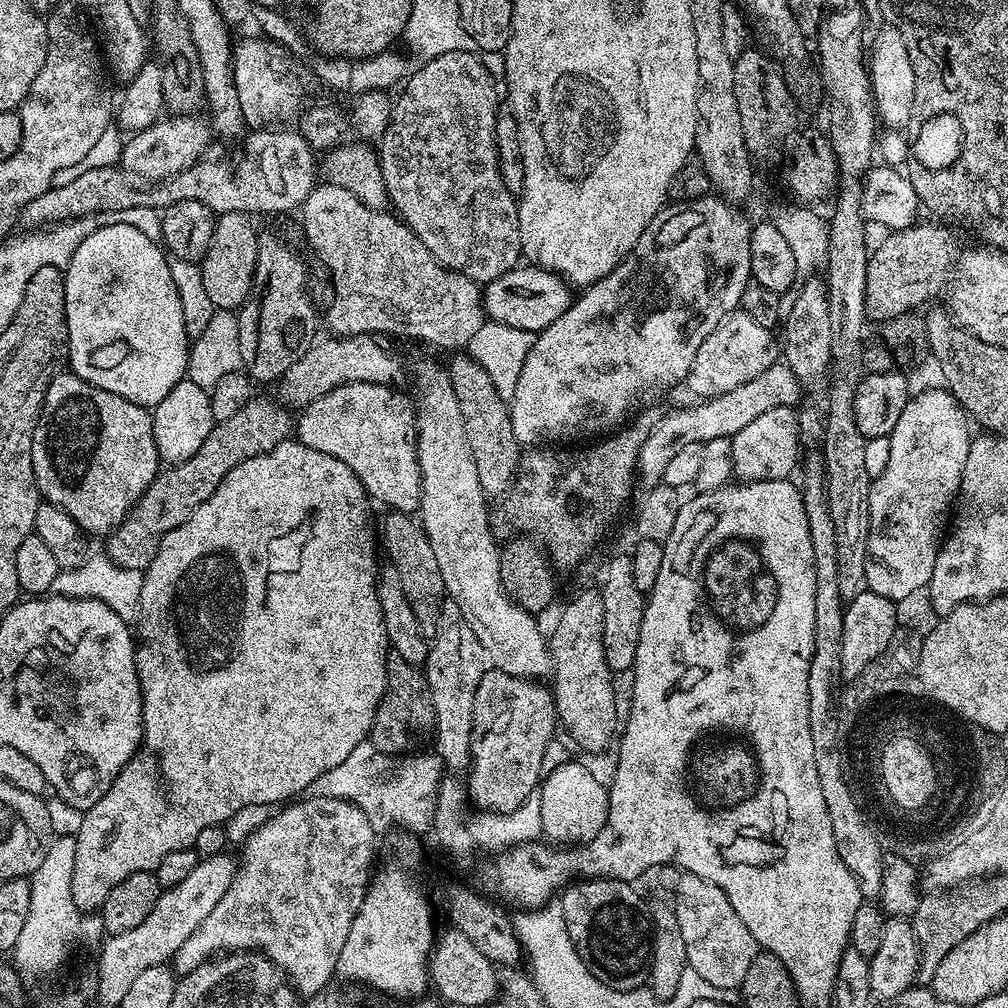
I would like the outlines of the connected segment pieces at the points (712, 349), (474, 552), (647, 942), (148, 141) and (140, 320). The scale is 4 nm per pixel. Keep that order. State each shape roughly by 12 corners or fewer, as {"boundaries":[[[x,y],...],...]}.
{"boundaries":[[[729,312],[706,334],[686,388],[709,400],[778,360],[773,329]],[[447,371],[416,376],[418,519],[447,599],[506,674],[553,671],[500,581]],[[581,878],[564,929],[611,988],[641,987],[653,921],[627,880]],[[161,118],[124,141],[120,164],[168,180],[205,155],[207,123]],[[125,223],[63,269],[71,371],[154,406],[190,337],[165,249]]]}

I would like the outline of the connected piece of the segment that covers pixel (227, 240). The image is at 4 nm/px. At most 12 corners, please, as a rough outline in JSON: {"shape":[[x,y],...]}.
{"shape":[[247,212],[217,215],[200,264],[213,309],[253,295],[260,237]]}

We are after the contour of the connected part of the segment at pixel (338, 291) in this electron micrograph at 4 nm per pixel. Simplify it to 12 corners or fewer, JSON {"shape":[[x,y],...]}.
{"shape":[[320,182],[308,244],[337,337],[464,350],[481,285],[391,211]]}

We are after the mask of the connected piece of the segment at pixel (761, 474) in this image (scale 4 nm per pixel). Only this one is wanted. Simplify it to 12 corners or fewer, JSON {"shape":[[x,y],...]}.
{"shape":[[795,407],[766,410],[732,441],[740,482],[786,480],[802,460]]}

